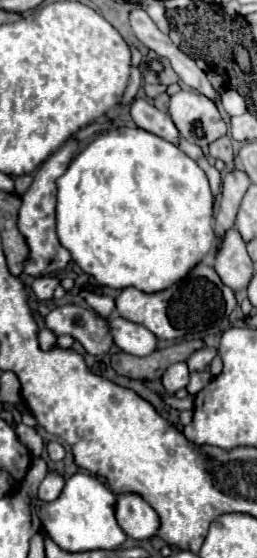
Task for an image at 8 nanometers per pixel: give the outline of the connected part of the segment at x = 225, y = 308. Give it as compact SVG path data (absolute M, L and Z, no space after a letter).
M198 263L186 279L162 289L158 293L144 293L134 287L126 287L116 297L116 313L132 323L144 325L158 339L182 339L188 333L200 333L214 327L214 333L228 329L230 313L236 307L236 297L226 287L212 265Z

